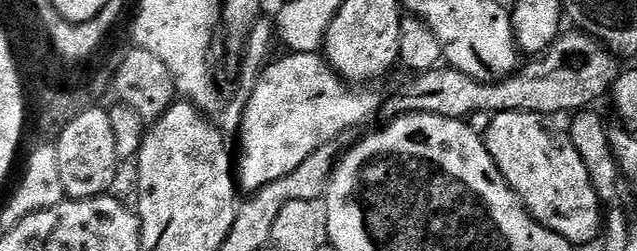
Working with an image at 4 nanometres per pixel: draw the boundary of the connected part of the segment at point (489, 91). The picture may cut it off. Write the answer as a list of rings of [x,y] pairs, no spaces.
[[[577,30],[563,31],[540,58],[529,62],[527,68],[526,65],[519,67],[513,76],[503,80],[477,80],[449,66],[411,75],[410,81],[391,100],[389,97],[385,101],[385,115],[397,118],[411,112],[433,112],[435,116],[462,120],[477,112],[531,112],[547,118],[557,117],[557,112],[577,114],[589,109],[593,100],[601,96],[603,99],[620,71],[619,57],[596,38]]]

